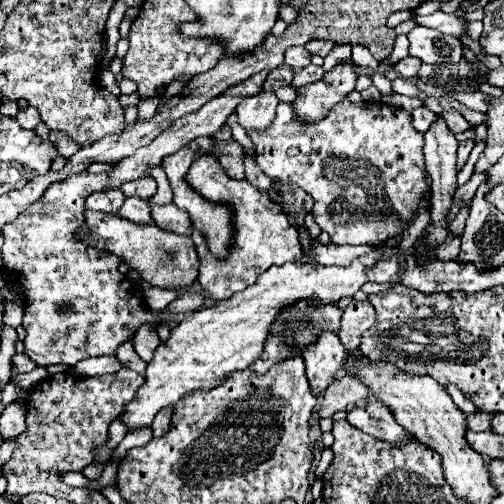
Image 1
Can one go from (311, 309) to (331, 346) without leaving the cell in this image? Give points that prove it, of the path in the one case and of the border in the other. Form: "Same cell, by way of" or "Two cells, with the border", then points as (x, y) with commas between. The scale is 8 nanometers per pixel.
Two cells, with the border (302, 352), (307, 351), (307, 349), (311, 347), (312, 344), (318, 342), (319, 335), (323, 334), (324, 332), (331, 332), (338, 335)

